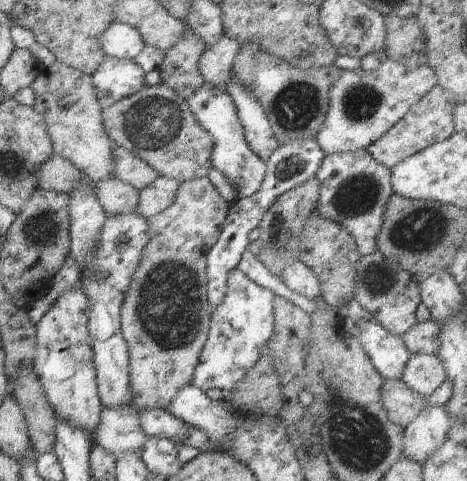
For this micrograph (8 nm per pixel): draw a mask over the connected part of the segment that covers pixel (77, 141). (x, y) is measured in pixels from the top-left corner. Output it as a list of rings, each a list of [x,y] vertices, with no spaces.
[[[64,65],[62,70],[49,72],[41,67],[36,80],[32,82],[34,92],[33,109],[44,117],[53,152],[66,158],[94,183],[106,180],[114,174],[112,150],[115,143],[106,134],[102,117],[102,107],[96,96],[91,75]]]

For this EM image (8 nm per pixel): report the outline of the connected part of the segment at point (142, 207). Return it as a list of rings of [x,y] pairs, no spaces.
[[[160,177],[138,191],[138,215],[145,219],[164,212],[178,196],[180,182],[174,178]]]

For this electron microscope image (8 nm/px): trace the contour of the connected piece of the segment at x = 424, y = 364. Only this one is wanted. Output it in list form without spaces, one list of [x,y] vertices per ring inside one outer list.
[[[413,354],[402,372],[401,379],[414,392],[427,398],[436,392],[447,378],[446,370],[437,355]]]

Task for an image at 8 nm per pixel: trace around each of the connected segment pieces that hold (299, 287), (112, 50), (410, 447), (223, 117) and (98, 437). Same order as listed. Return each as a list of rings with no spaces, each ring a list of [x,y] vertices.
[[[302,261],[290,264],[279,277],[292,292],[301,294],[310,300],[314,300],[322,294],[320,292],[320,280],[313,270]]]
[[[118,20],[112,22],[106,28],[106,32],[102,32],[98,42],[108,57],[128,60],[134,60],[145,47],[140,32],[126,23],[120,23]]]
[[[424,405],[418,418],[403,429],[403,455],[423,464],[434,450],[438,450],[451,427],[444,405]]]
[[[205,82],[186,100],[192,114],[194,114],[197,124],[200,124],[210,138],[214,140],[212,148],[212,166],[219,170],[230,180],[235,187],[236,198],[245,199],[252,196],[264,182],[266,176],[266,164],[254,151],[248,146],[244,136],[242,122],[236,114],[236,106],[231,96],[227,92],[222,92],[220,88],[214,88],[212,84]]]
[[[132,406],[102,407],[100,422],[92,439],[115,460],[122,460],[126,452],[139,453],[147,439],[142,430],[139,413]]]

